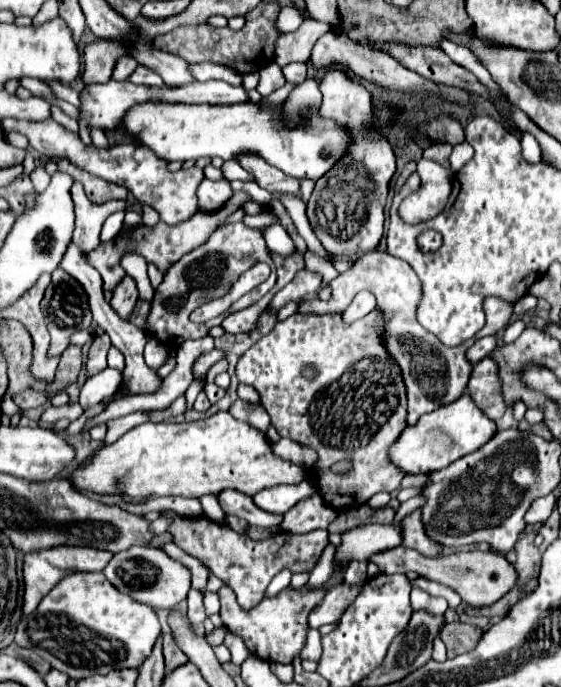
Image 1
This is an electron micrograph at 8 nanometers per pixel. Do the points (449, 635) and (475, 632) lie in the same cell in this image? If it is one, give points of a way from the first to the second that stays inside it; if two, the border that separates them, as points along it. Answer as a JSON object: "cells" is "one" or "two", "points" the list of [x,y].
{"cells":"one","points":[[462,630]]}

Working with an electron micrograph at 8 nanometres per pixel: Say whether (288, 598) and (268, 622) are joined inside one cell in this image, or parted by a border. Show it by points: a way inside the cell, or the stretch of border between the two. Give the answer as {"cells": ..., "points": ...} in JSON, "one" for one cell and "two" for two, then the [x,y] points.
{"cells":"one","points":[[279,610]]}

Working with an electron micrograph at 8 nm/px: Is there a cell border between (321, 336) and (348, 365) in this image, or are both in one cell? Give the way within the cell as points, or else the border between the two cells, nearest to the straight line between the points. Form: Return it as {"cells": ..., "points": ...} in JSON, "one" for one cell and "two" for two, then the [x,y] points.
{"cells":"one","points":[[326,356]]}

